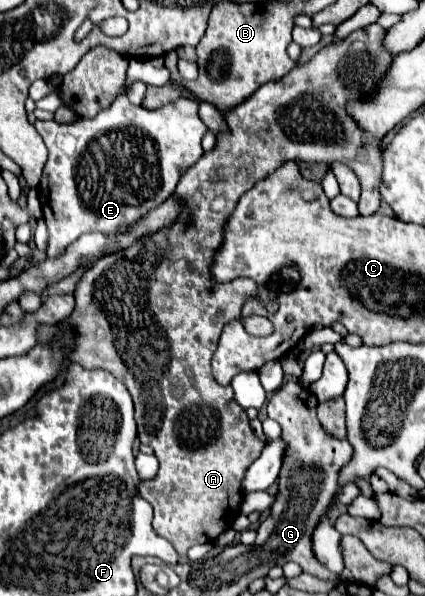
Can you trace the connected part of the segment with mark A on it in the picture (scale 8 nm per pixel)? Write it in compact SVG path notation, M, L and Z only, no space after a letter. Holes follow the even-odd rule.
M372 24L366 26L366 28L360 28L360 30L354 30L352 34L348 34L344 40L340 42L330 42L326 46L322 46L306 64L298 64L294 70L290 70L284 78L280 78L278 82L268 82L264 86L260 86L256 90L256 94L252 94L248 100L244 100L240 106L236 106L232 112L226 114L226 120L228 120L228 126L230 126L230 134L222 134L218 136L216 140L216 146L212 152L204 154L194 166L190 166L190 170L186 170L186 174L182 174L176 190L174 190L174 198L178 198L184 208L182 212L178 214L178 218L174 220L174 224L170 226L164 226L152 234L146 234L146 238L140 238L138 242L134 242L130 248L126 250L120 250L118 254L110 254L106 258L100 258L84 276L82 276L82 282L78 282L78 288L80 288L80 300L76 302L76 308L74 312L70 314L70 318L66 318L64 322L60 324L52 324L52 326L38 326L36 330L36 336L38 336L38 344L46 346L50 344L52 340L58 340L60 336L66 336L70 334L72 340L74 340L74 348L68 352L68 360L70 362L76 362L88 370L92 368L102 368L102 370L108 370L112 372L118 380L122 380L128 388L128 392L132 394L134 398L134 406L136 406L136 424L138 424L138 438L142 444L148 444L150 448L154 448L154 454L160 462L160 468L158 468L158 474L152 478L152 480L144 480L140 482L138 486L138 492L144 500L148 500L154 508L154 530L156 534L164 536L180 556L186 556L186 552L194 546L194 544L206 544L206 542L212 542L216 540L224 530L228 530L232 526L232 522L236 520L236 516L240 514L240 504L242 504L242 498L244 498L244 492L242 492L242 480L244 480L244 474L248 470L248 466L258 458L258 454L262 452L264 448L264 442L258 440L250 428L250 422L248 422L248 416L246 416L246 410L234 400L234 390L232 386L220 386L214 376L212 376L212 370L210 370L210 360L212 360L212 354L216 352L216 346L218 346L218 338L220 338L220 332L224 328L226 322L230 320L236 320L240 318L240 308L242 308L242 302L246 300L246 296L252 296L254 290L256 290L256 284L254 280L243 277L243 283L231 283L222 284L222 286L216 286L210 278L210 258L218 246L218 242L222 242L222 222L226 222L226 216L230 214L230 210L234 210L238 198L248 190L250 184L254 184L256 180L264 178L266 174L270 174L274 168L278 168L284 160L304 160L308 164L312 162L324 162L324 164L330 164L334 160L346 164L350 170L354 170L354 174L358 176L360 184L362 184L362 196L360 196L360 202L358 202L358 208L360 208L360 214L362 216L370 216L374 214L378 208L380 208L380 184L382 184L382 138L374 138L370 132L366 132L348 112L346 112L346 106L350 102L356 102L356 100L366 100L370 94L374 94L378 90L378 80L382 80L386 76L386 72L390 70L390 64L394 60L394 54L390 54L386 48L384 48L384 36L386 36L386 30L380 26L380 24L374 24L374 30L372 30ZM148 310L152 314L152 322L160 328L160 330L148 330Z

